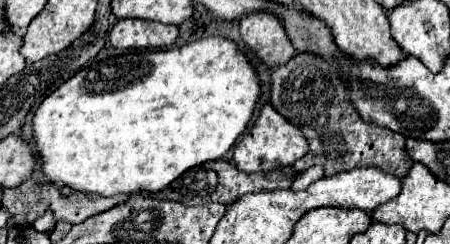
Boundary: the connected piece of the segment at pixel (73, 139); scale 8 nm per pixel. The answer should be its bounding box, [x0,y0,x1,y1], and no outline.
[33,36,261,196]

